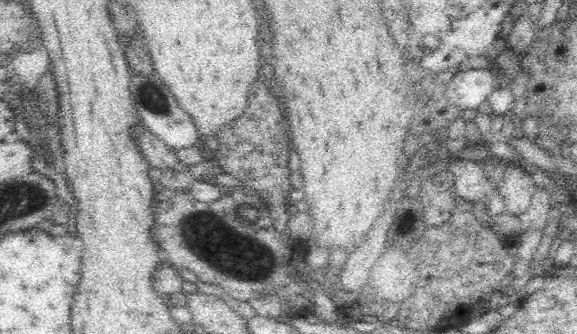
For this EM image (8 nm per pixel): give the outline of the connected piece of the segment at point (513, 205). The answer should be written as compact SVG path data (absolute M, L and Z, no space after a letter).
M506 165L504 178L497 187L504 200L505 212L519 216L527 212L538 184L521 167Z

